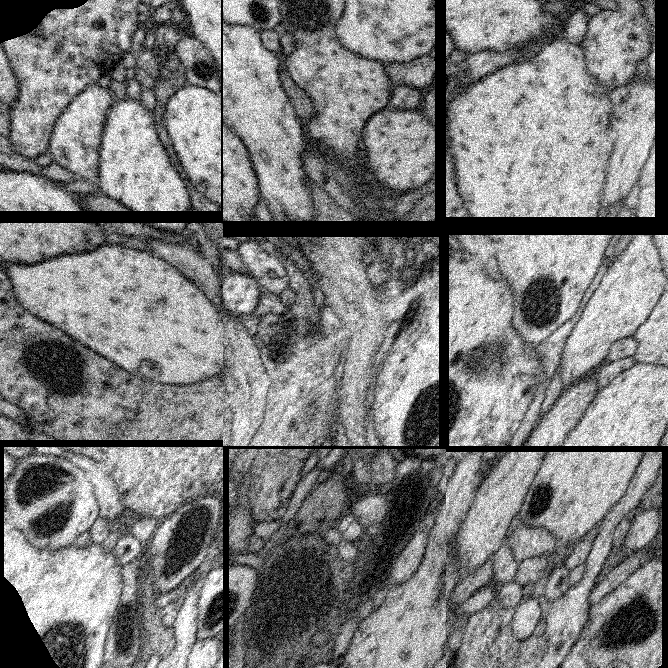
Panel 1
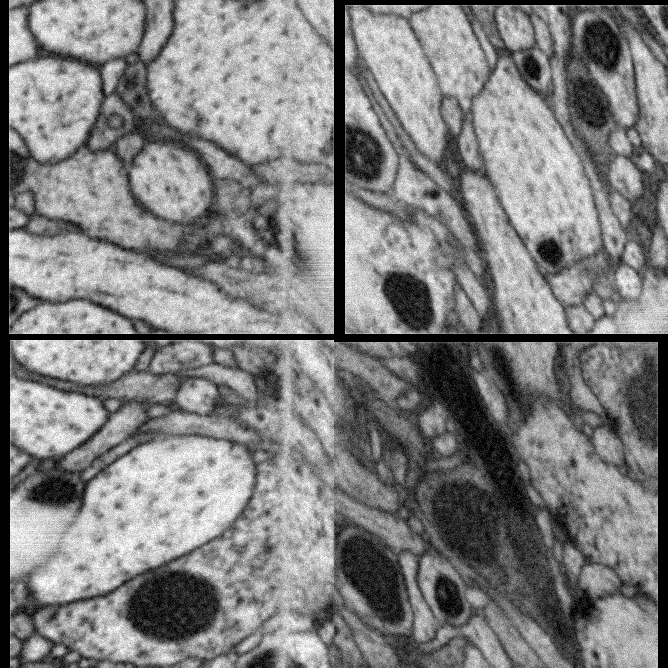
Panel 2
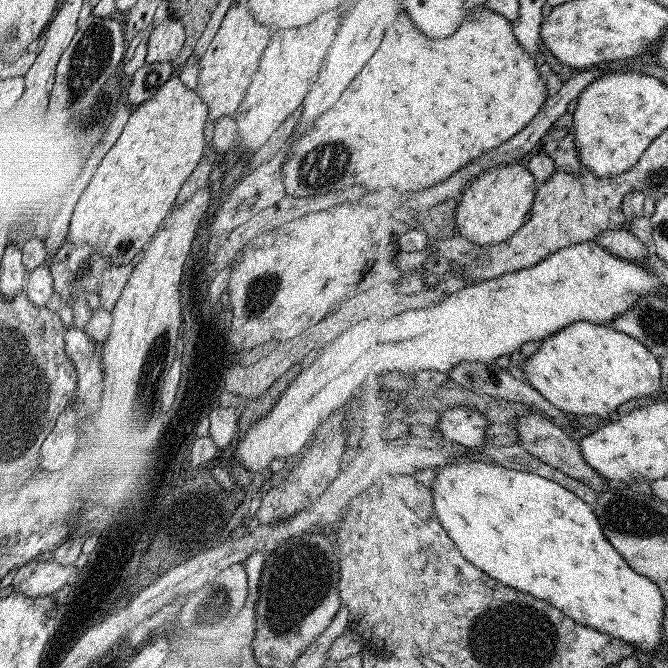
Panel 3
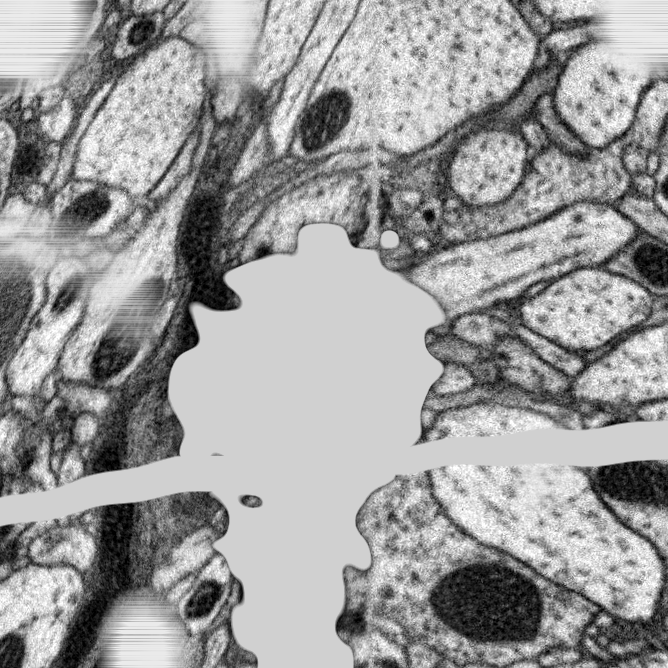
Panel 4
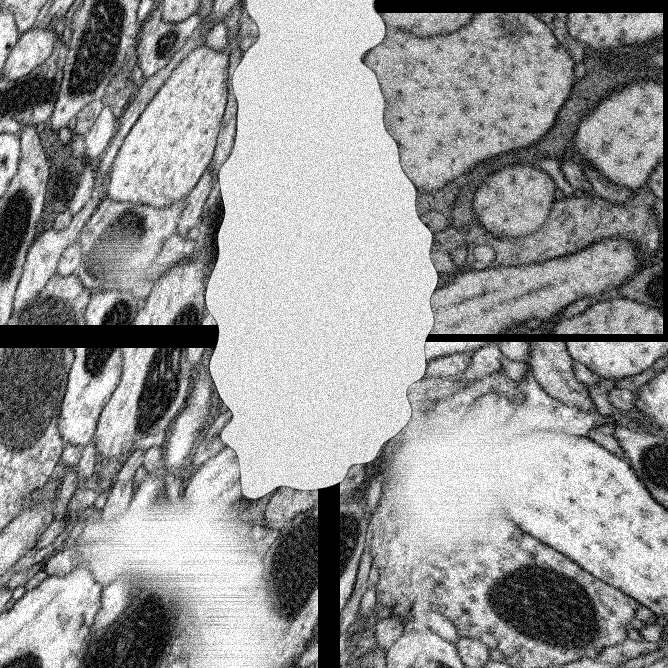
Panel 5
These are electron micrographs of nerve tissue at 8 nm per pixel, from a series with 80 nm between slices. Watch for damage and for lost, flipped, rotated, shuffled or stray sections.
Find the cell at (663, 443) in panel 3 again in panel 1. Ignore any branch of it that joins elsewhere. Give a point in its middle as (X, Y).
(133, 168)

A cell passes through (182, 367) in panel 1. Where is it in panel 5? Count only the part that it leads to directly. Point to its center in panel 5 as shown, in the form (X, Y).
(567, 492)

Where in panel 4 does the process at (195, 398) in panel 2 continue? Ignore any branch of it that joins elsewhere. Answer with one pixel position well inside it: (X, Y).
(449, 378)

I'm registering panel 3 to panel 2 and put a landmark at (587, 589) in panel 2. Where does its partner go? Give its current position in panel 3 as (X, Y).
(39, 591)

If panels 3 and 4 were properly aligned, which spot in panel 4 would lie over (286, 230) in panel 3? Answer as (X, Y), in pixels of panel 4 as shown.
(281, 198)

